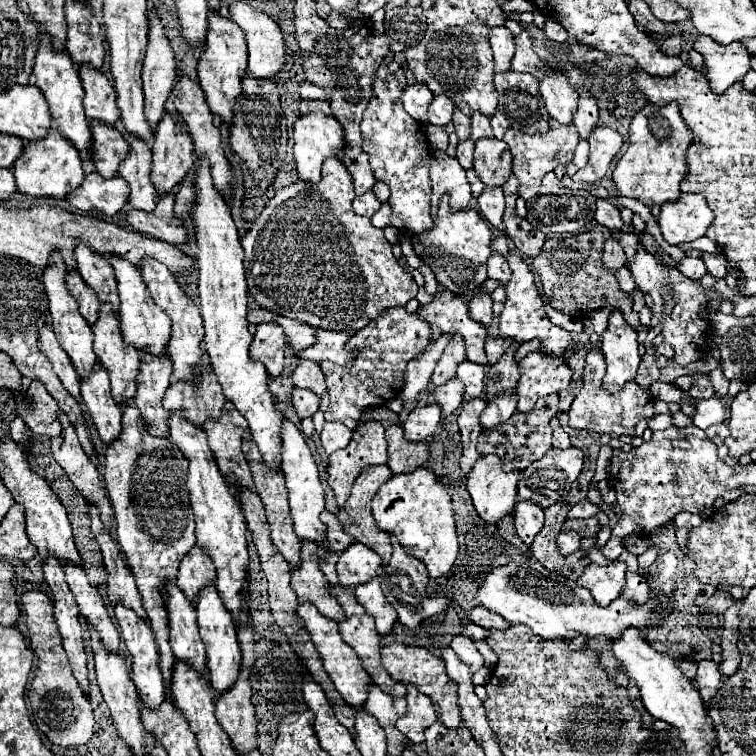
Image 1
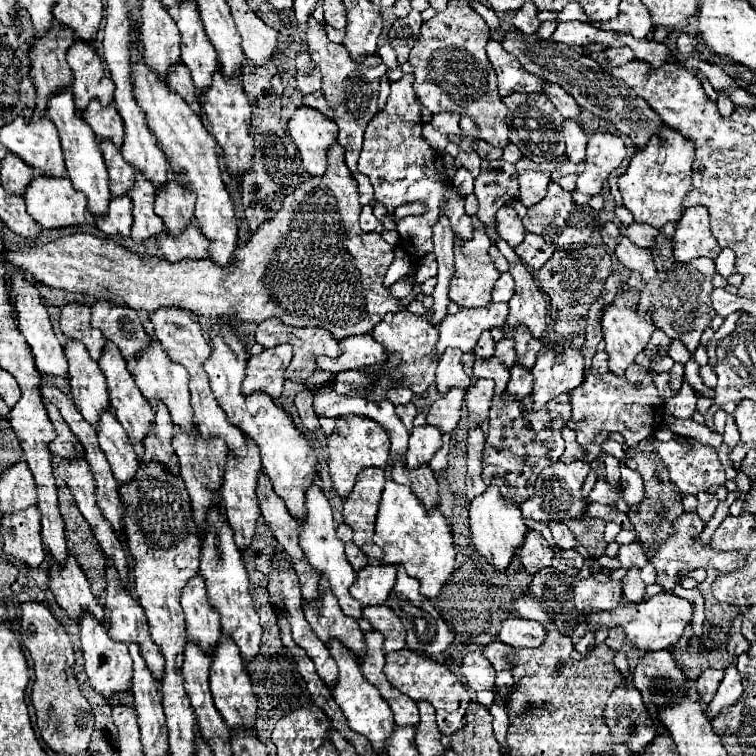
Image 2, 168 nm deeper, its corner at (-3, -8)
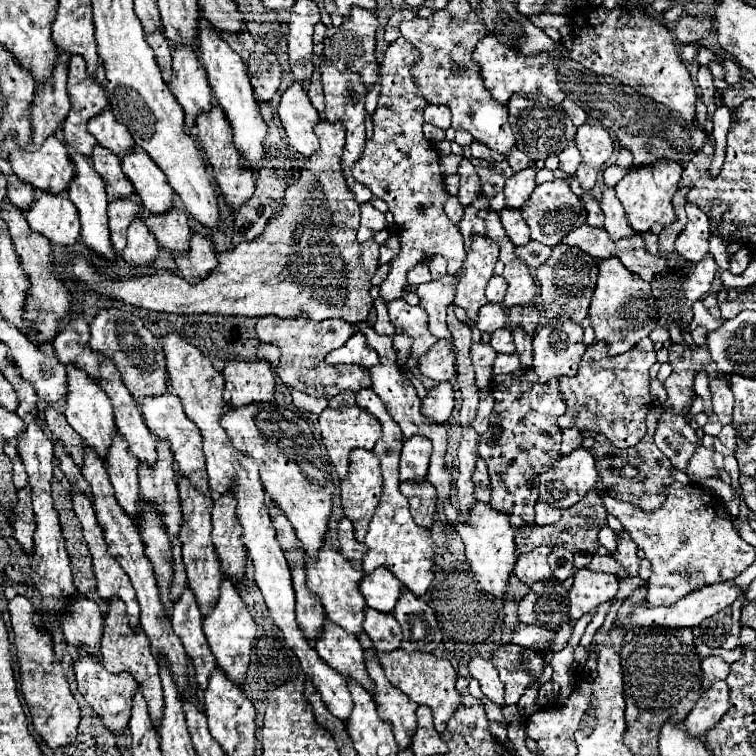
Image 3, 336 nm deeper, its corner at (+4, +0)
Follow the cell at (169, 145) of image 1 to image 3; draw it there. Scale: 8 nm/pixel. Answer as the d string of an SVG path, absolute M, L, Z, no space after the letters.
M173 208L167 214L147 216L145 224L147 224L149 232L155 236L159 248L163 248L165 252L169 252L173 256L187 256L189 238L191 238L187 214Z

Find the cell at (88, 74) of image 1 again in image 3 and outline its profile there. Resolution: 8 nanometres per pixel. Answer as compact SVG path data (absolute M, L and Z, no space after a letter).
M105 110L97 118L91 118L91 122L87 124L87 130L95 136L95 140L103 148L111 150L113 154L127 154L135 148L135 142L131 138L127 126L117 122L111 110Z

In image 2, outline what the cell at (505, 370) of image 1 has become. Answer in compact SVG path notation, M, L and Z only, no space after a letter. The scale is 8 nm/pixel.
M518 326L518 328L512 332L512 338L514 338L514 342L516 342L516 352L518 352L516 364L520 364L520 366L524 366L526 370L530 370L530 368L534 366L534 362L536 362L538 352L542 350L542 340L536 340L536 338L530 334L530 330L526 330L526 326L524 326L524 328Z

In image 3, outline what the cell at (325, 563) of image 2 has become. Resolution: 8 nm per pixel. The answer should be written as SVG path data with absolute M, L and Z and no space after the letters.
M327 542L319 550L319 560L307 562L305 572L307 572L307 586L319 598L325 610L325 616L337 626L341 626L345 632L359 638L363 634L363 618L365 618L365 608L367 608L365 598L359 590L359 582L363 580L365 574L361 570L353 570L349 560L337 550L333 550Z

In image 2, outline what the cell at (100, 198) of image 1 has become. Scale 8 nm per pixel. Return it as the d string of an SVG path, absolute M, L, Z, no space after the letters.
M116 196L110 200L108 212L104 216L94 216L96 228L102 230L108 236L128 236L130 234L130 226L132 226L132 202L130 198L124 196Z

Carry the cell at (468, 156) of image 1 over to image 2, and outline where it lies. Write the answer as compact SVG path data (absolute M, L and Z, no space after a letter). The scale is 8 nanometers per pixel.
M460 166L458 172L456 172L456 176L454 176L454 184L460 188L460 192L464 196L468 196L472 192L472 188L474 188L474 176L464 166Z

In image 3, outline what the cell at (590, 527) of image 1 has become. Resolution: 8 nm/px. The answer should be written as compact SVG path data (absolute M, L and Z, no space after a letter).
M593 488L593 490L589 490L587 498L583 498L575 506L563 510L563 516L561 516L561 520L557 524L549 524L549 526L525 524L525 526L517 528L515 531L516 551L518 554L528 553L538 546L547 544L547 546L555 546L555 548L567 548L573 554L577 554L577 552L595 554L597 548L601 546L597 534L607 524L605 516L607 516L607 510L605 510L605 504L601 500L601 494L599 494L597 488Z

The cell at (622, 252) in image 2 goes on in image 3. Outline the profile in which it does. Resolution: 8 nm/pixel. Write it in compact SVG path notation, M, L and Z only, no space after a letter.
M605 186L603 188L603 196L601 196L601 210L605 214L605 230L609 232L611 240L619 240L619 238L629 238L635 232L631 230L625 210L619 202L619 198L615 196L615 188Z

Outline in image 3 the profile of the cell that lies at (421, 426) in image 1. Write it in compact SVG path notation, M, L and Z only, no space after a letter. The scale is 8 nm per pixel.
M415 436L405 440L399 462L401 482L423 482L427 478L429 456L431 456L431 442L427 442L427 438Z

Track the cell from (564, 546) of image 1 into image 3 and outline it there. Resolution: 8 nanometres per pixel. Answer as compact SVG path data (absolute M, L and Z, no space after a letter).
M537 500L537 504L535 504L535 522L537 524L541 524L541 526L555 524L555 522L559 522L559 518L561 518L561 510L549 506L543 500Z

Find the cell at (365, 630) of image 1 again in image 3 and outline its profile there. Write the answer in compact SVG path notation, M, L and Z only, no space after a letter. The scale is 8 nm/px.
M365 650L365 664L369 676L375 680L375 702L377 702L379 718L391 724L399 750L407 750L411 746L411 738L417 728L415 710L419 704L415 704L401 690L391 686L391 682L385 678L383 668L379 666L371 650Z

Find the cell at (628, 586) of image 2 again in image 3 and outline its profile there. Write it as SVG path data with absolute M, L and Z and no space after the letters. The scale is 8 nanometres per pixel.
M621 532L617 538L617 550L613 556L621 566L625 566L629 570L631 576L637 576L637 568L639 568L639 556L637 556L637 544L629 538L627 532Z

